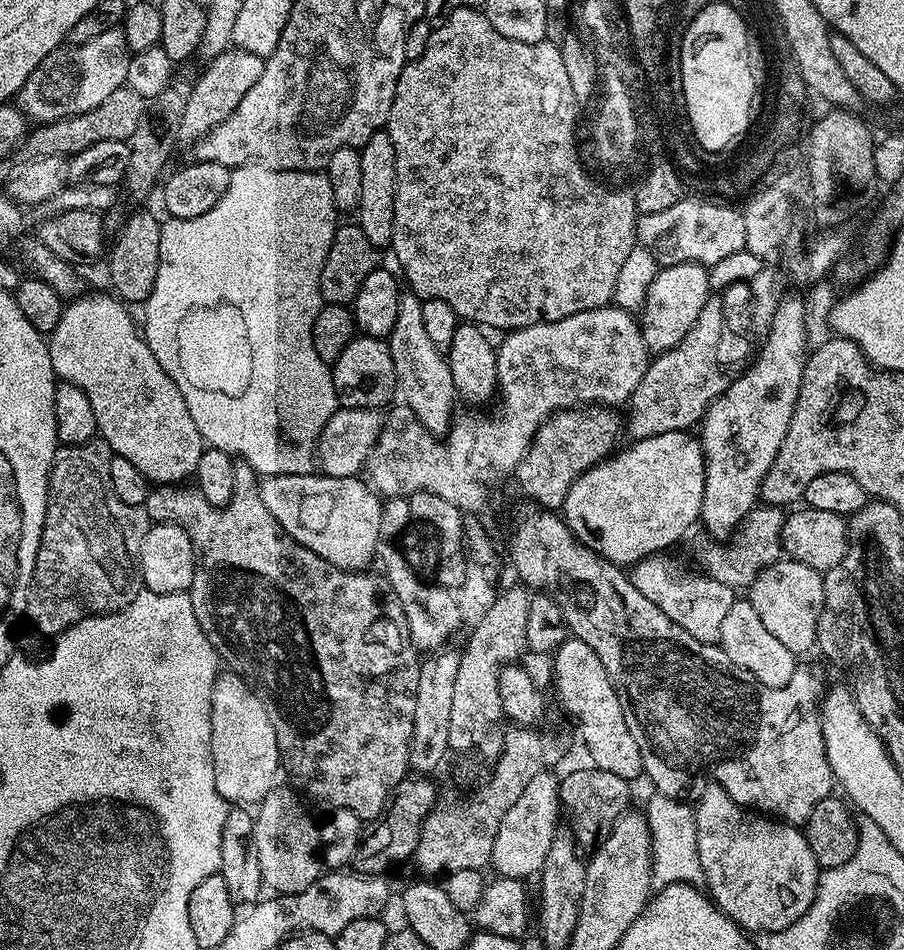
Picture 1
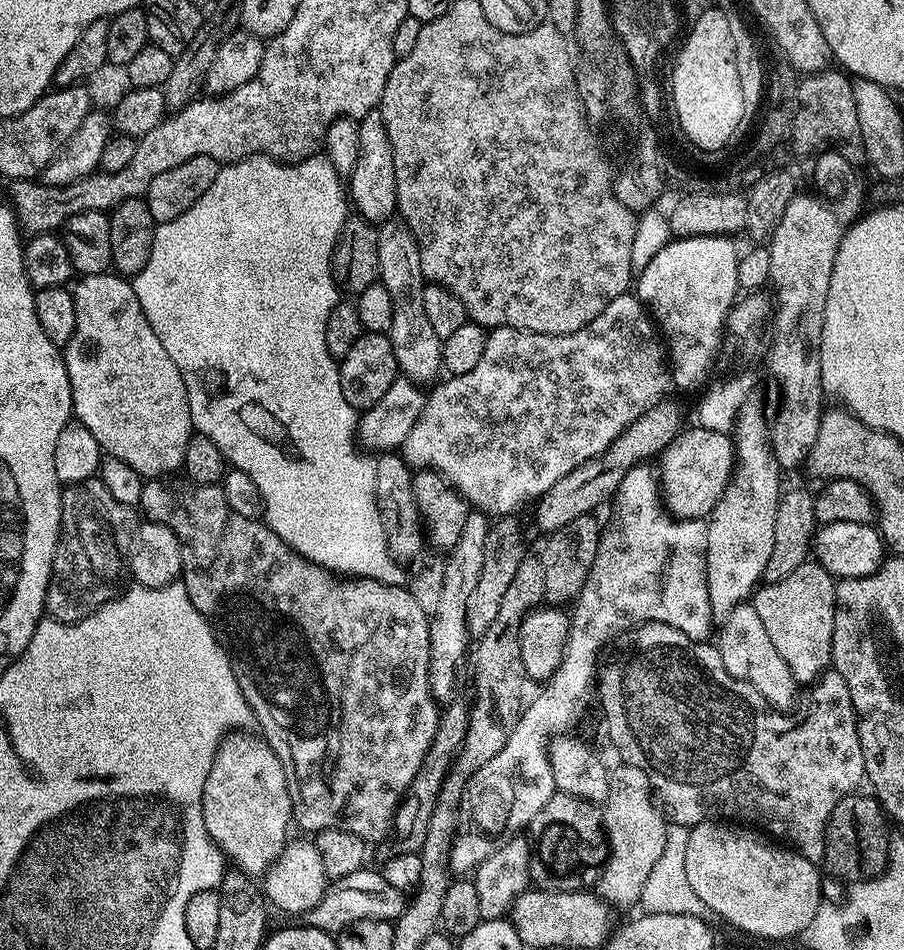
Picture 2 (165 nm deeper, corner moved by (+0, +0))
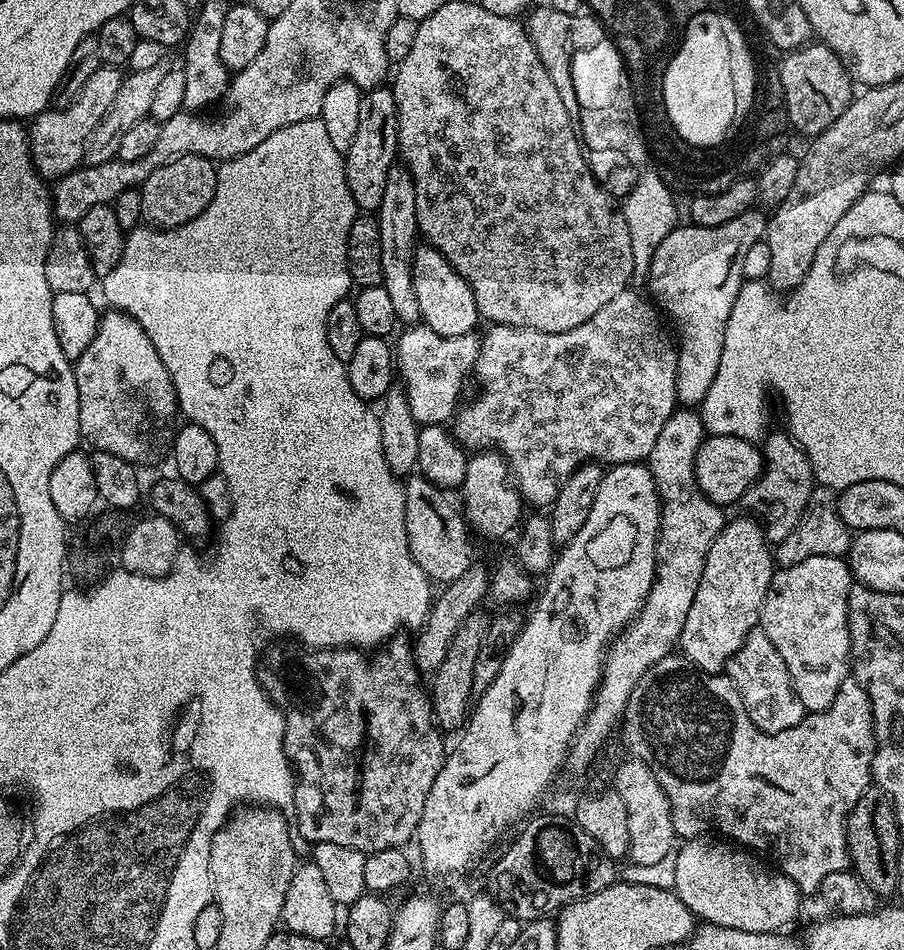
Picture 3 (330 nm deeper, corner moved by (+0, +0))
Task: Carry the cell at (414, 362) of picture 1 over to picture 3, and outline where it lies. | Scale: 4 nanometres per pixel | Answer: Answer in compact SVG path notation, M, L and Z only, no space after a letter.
M402 164L392 165L386 176L385 193L377 208L376 217L381 235L382 286L387 290L394 305L399 323L410 326L420 320L418 298L413 284L413 256L418 247L419 228L417 226L417 194L414 192L413 178L408 168Z

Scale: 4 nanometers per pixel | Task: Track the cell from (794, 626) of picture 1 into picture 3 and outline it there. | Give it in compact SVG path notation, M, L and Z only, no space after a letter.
M815 556L814 558L806 558L806 562L798 562L789 568L777 567L773 571L772 581L766 590L766 598L760 607L760 622L758 627L764 631L766 638L770 638L774 650L778 650L778 654L782 654L782 662L786 662L786 670L790 670L790 682L798 694L798 702L802 702L805 713L828 711L829 706L832 705L834 698L838 694L838 686L842 686L842 682L849 679L852 647L850 646L850 630L848 629L848 595L853 586L852 571L848 569L847 559L839 556Z

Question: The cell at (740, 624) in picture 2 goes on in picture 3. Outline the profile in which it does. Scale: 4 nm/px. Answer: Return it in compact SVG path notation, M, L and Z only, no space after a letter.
M758 626L738 646L738 650L728 660L726 675L734 682L738 694L742 694L742 702L750 714L750 722L759 732L781 732L798 726L805 718L802 702L798 702L798 694L790 682L790 670L786 670L786 662L782 662L782 654L774 650L770 638Z

